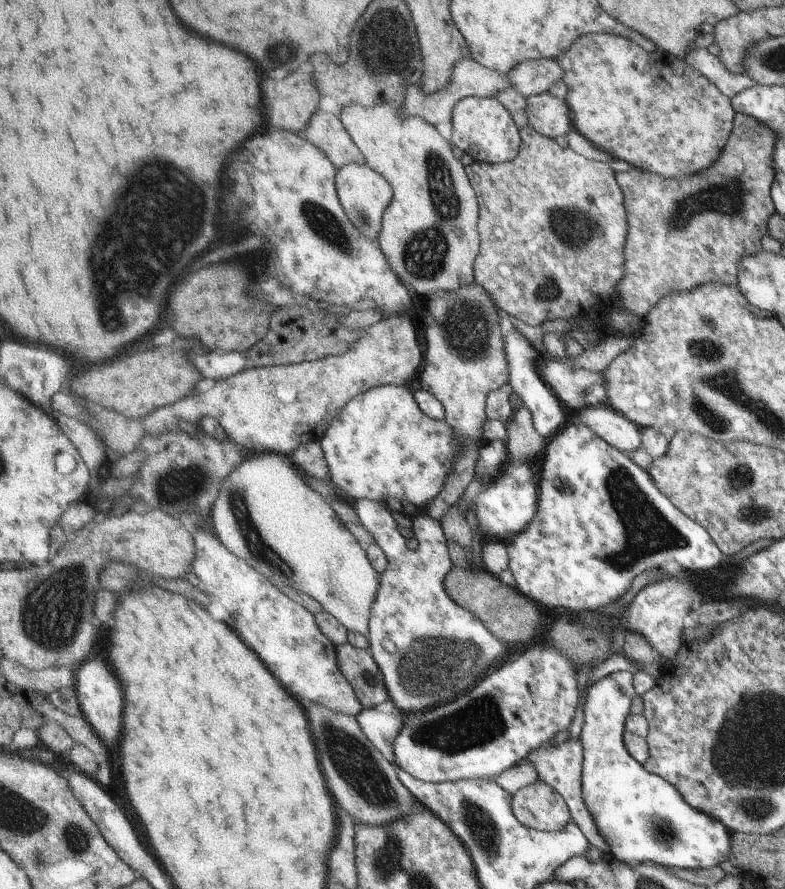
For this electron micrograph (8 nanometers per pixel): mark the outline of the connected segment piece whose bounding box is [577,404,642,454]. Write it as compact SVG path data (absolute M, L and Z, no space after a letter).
M600 404L589 406L577 414L580 422L588 425L598 436L609 441L614 448L622 449L622 452L632 453L641 448L642 428L637 427L624 415L617 413L610 406Z

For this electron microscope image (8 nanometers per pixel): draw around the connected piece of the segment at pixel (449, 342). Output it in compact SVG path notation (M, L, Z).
M475 281L462 286L458 291L436 292L433 296L425 297L425 300L428 303L428 314L424 318L426 356L422 372L419 372L419 384L442 403L445 408L445 421L453 428L458 444L466 448L455 460L452 474L444 482L442 492L432 500L430 508L426 508L428 516L440 521L464 494L468 484L474 480L479 448L484 444L481 428L488 422L484 412L486 396L509 384L509 361L500 333L500 316L496 301L482 285Z

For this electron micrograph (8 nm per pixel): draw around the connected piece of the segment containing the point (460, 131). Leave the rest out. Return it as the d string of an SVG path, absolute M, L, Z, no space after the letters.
M466 97L460 100L453 121L449 136L451 142L474 161L505 163L514 159L520 150L520 127L497 97Z

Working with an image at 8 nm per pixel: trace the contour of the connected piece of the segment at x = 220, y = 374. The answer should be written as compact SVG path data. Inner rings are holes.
M192 352L190 360L198 366L198 370L206 379L208 385L218 381L219 379L227 379L246 368L248 358L246 353L230 352L198 354Z

